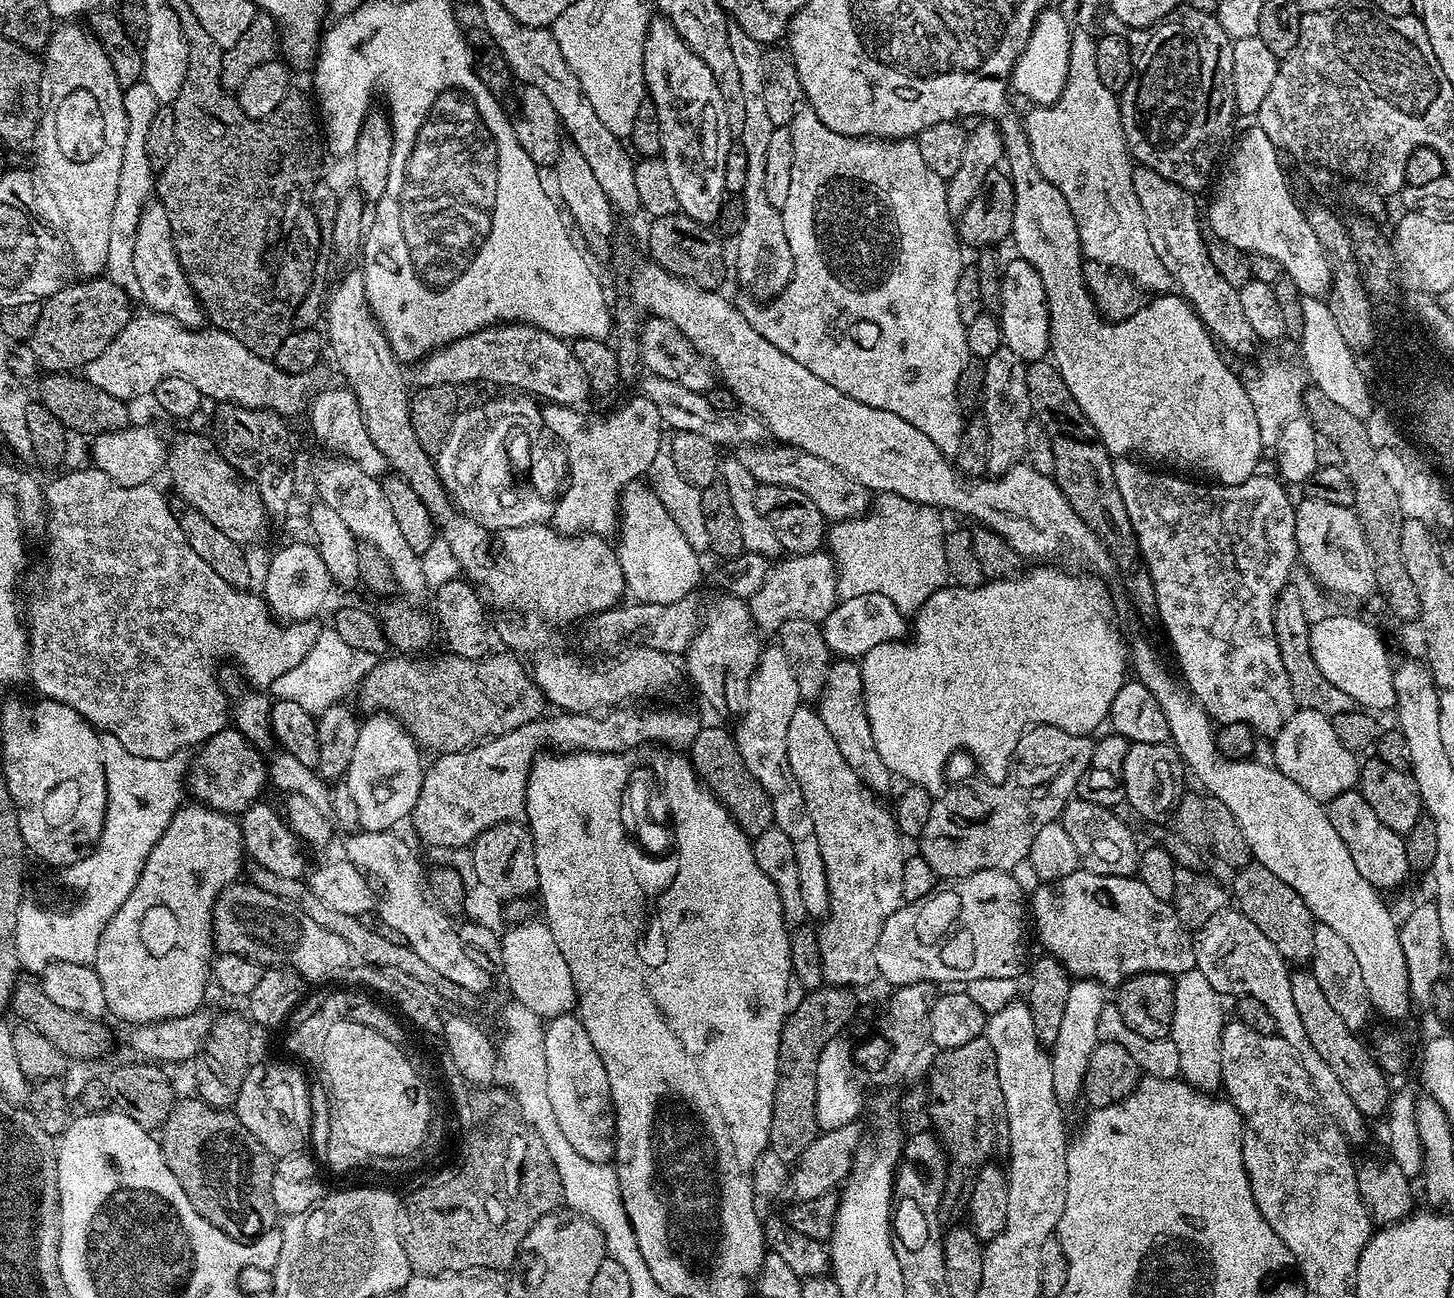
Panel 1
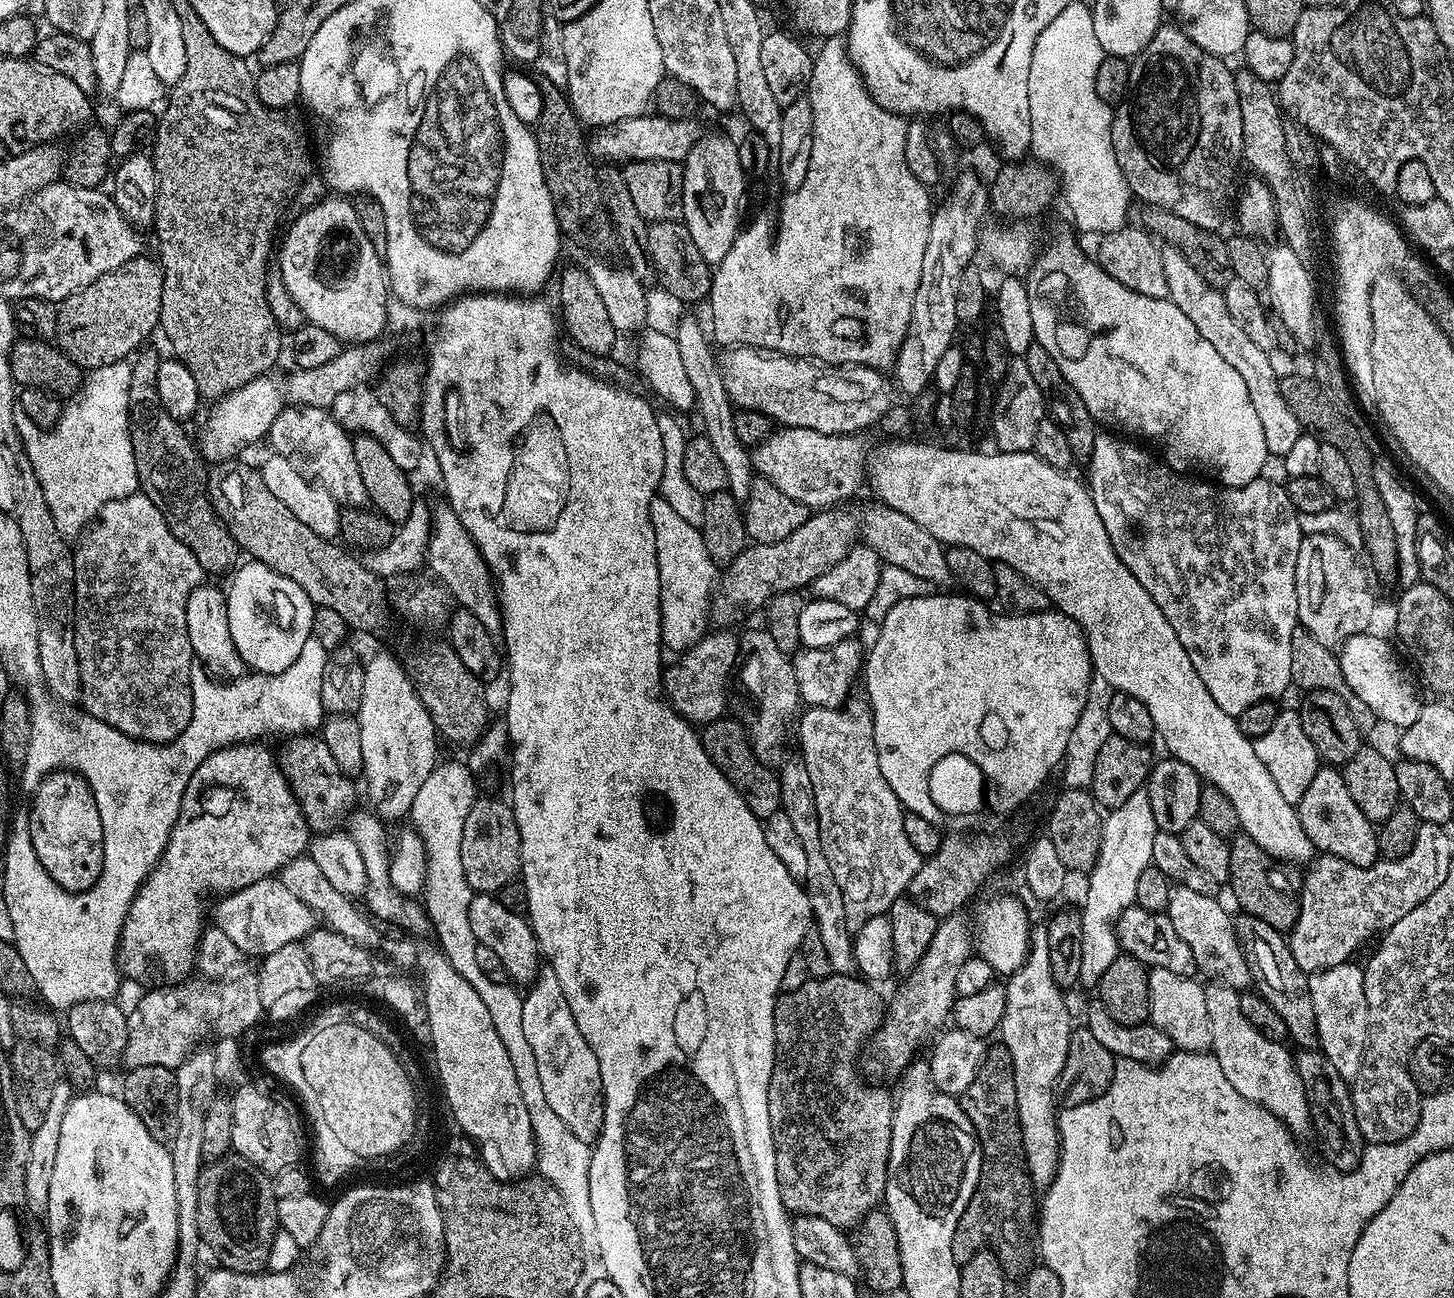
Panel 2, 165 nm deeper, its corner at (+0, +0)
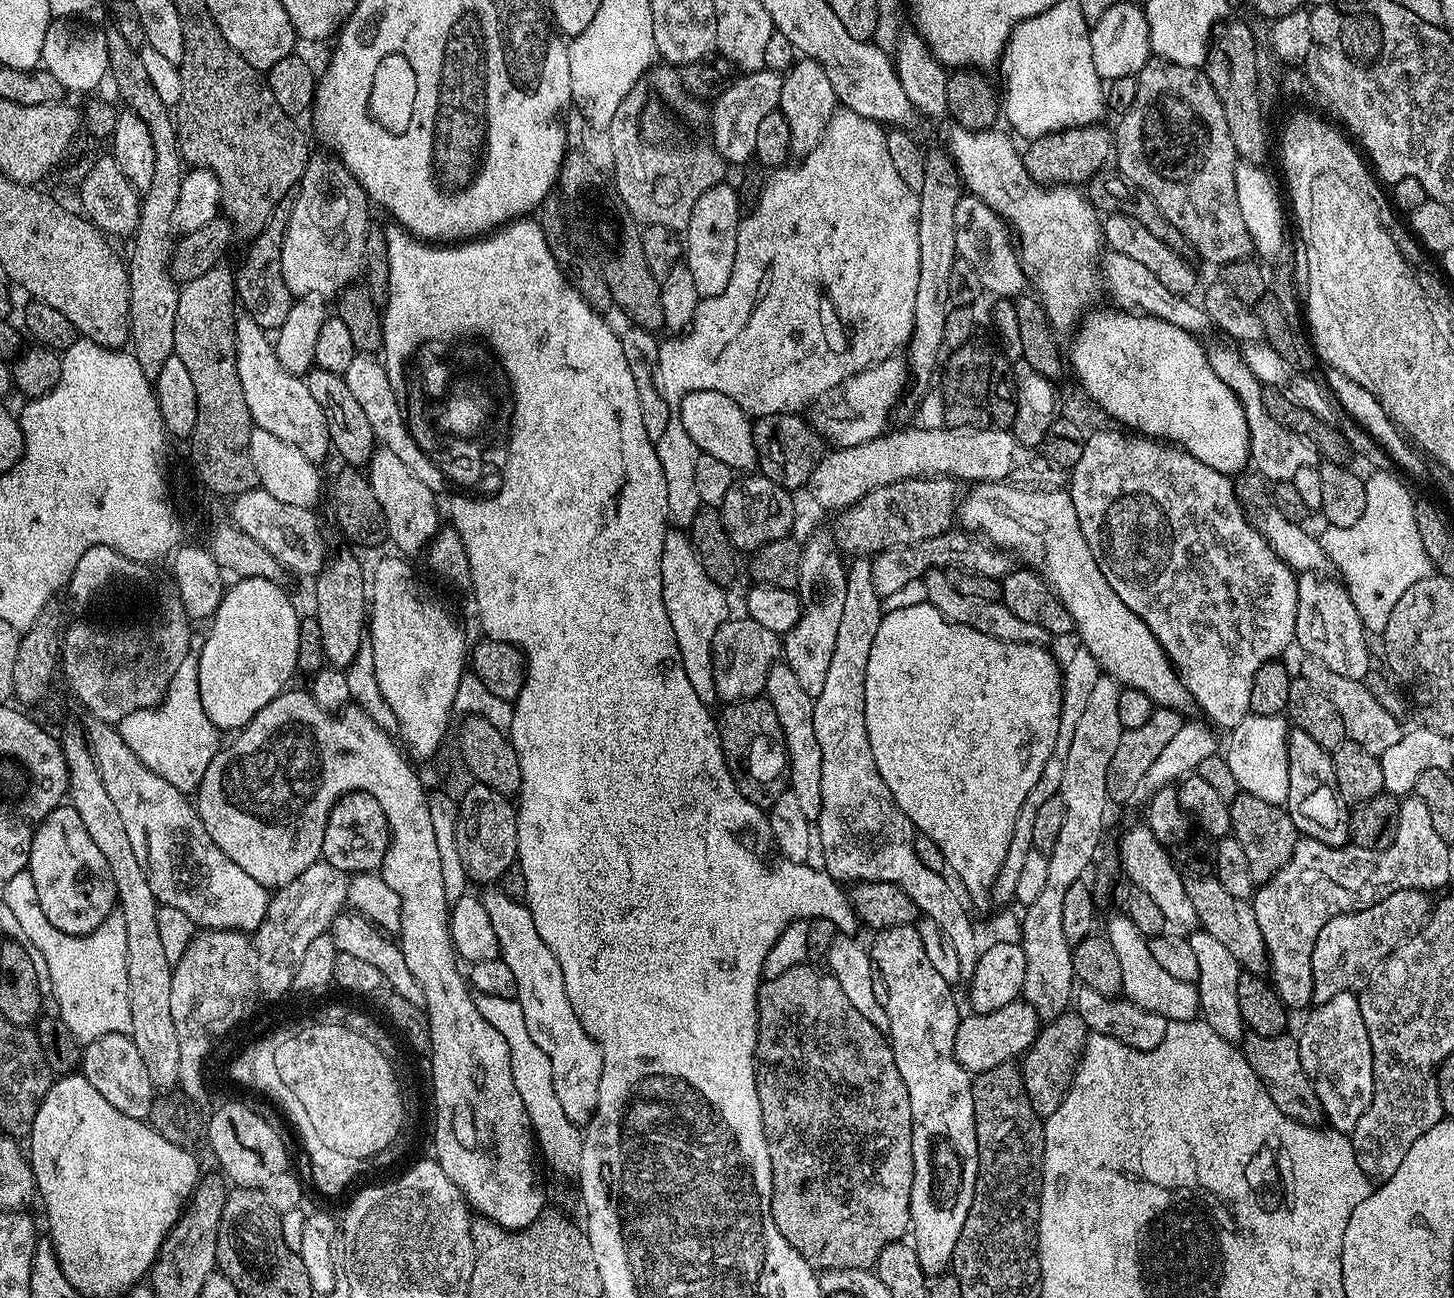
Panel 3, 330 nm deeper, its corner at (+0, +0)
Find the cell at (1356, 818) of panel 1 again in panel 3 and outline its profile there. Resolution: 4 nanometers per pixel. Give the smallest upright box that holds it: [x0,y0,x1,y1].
[1286,727,1350,847]

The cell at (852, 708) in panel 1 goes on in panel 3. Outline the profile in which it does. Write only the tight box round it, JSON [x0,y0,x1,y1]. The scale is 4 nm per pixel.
[782,531,848,698]

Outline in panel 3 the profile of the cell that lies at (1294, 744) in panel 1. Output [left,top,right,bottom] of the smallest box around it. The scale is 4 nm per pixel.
[1226,714,1290,805]

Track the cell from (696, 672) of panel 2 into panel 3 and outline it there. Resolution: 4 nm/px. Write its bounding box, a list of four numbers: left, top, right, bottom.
[712,618,782,701]

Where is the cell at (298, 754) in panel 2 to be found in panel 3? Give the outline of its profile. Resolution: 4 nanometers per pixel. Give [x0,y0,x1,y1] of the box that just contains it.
[322,792,390,874]

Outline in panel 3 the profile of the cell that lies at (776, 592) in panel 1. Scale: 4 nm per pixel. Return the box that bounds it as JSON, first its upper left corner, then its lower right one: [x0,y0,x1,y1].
[871,530,1010,598]

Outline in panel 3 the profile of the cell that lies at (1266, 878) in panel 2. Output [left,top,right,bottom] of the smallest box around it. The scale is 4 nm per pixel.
[1228,792,1298,885]

